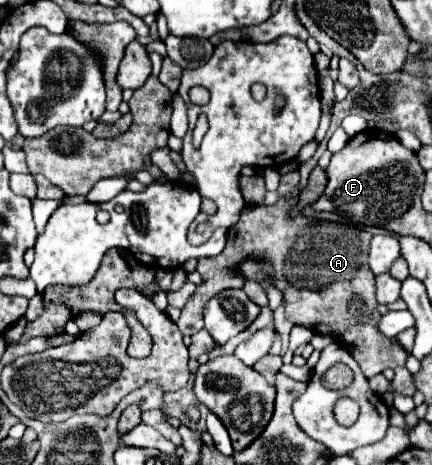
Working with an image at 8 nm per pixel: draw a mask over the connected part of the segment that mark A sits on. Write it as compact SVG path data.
M299 169L289 171L285 175L281 175L281 185L279 185L279 201L271 207L245 207L241 211L241 219L237 221L237 225L233 229L229 229L227 233L227 245L221 251L221 255L217 257L203 257L197 263L197 273L201 275L203 283L197 285L195 293L187 299L181 317L177 321L177 327L183 335L195 335L197 331L203 329L203 307L205 303L215 297L219 291L223 289L233 289L233 287L241 287L245 283L245 279L239 279L237 275L227 275L227 267L235 267L235 263L239 263L239 259L243 259L243 255L267 255L267 259L271 259L271 263L275 263L275 285L283 291L285 297L285 315L293 325L303 325L315 333L337 333L337 341L345 345L345 349L351 353L351 357L359 363L361 371L365 373L365 377L373 377L377 373L381 373L383 369L393 369L395 377L393 377L393 387L395 391L403 393L403 395L413 395L415 393L415 385L413 385L413 375L409 373L409 369L405 367L405 361L409 357L409 353L397 343L397 339L385 337L377 327L379 327L379 319L381 313L377 311L379 303L375 299L375 275L369 269L367 263L367 255L369 255L369 243L371 243L371 233L367 233L365 229L357 229L351 225L339 225L339 223L327 223L327 221L307 221L305 217L297 215L295 219L287 219L289 209L297 203L297 197L287 203L285 195L289 191L293 191L299 185Z

